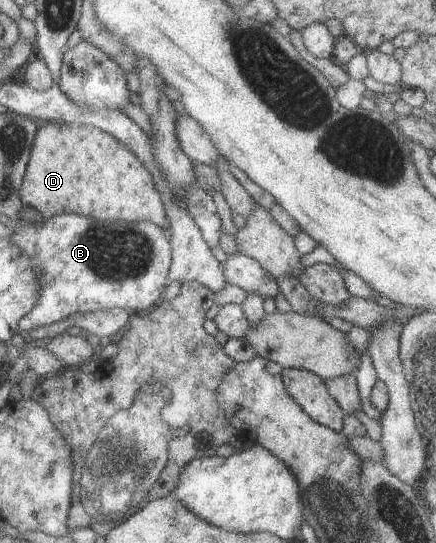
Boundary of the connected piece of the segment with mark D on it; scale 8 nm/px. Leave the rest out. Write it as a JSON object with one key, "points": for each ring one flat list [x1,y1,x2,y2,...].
{"points":[[40,123,19,196,25,205,35,208,45,219,60,214,78,214,103,222,151,221,163,230,170,226,159,191,143,161,111,133,93,125]]}

